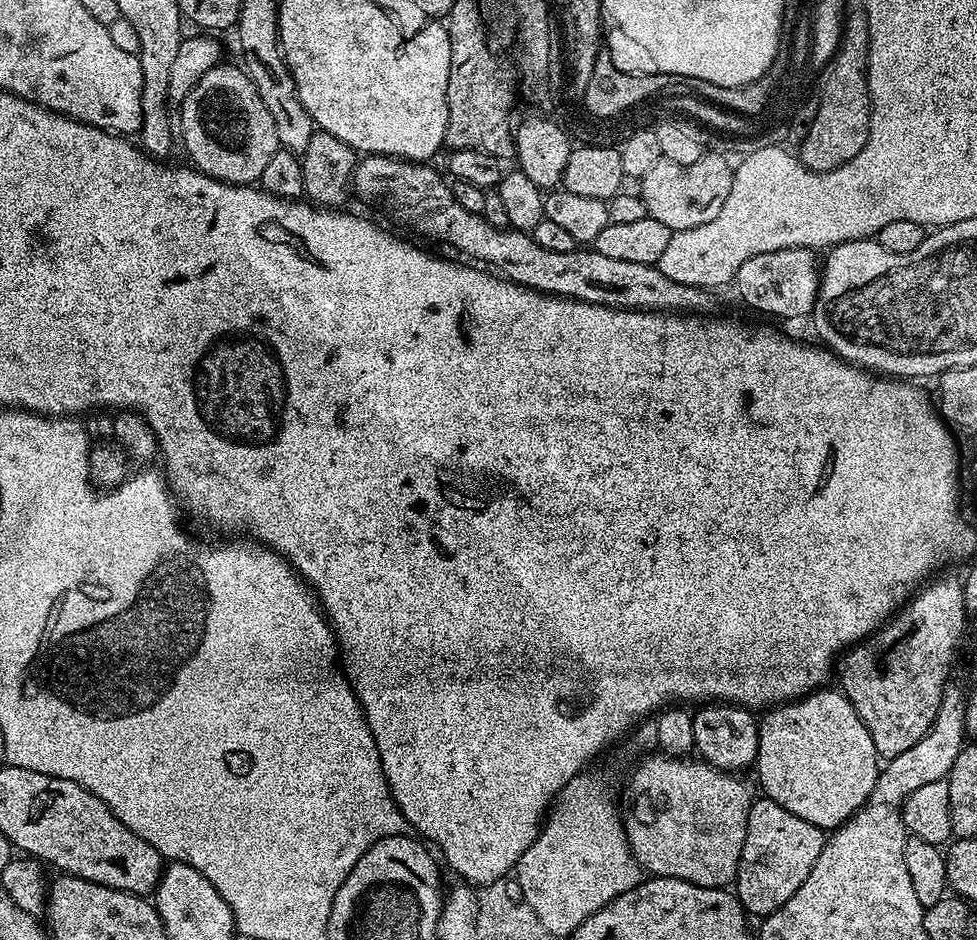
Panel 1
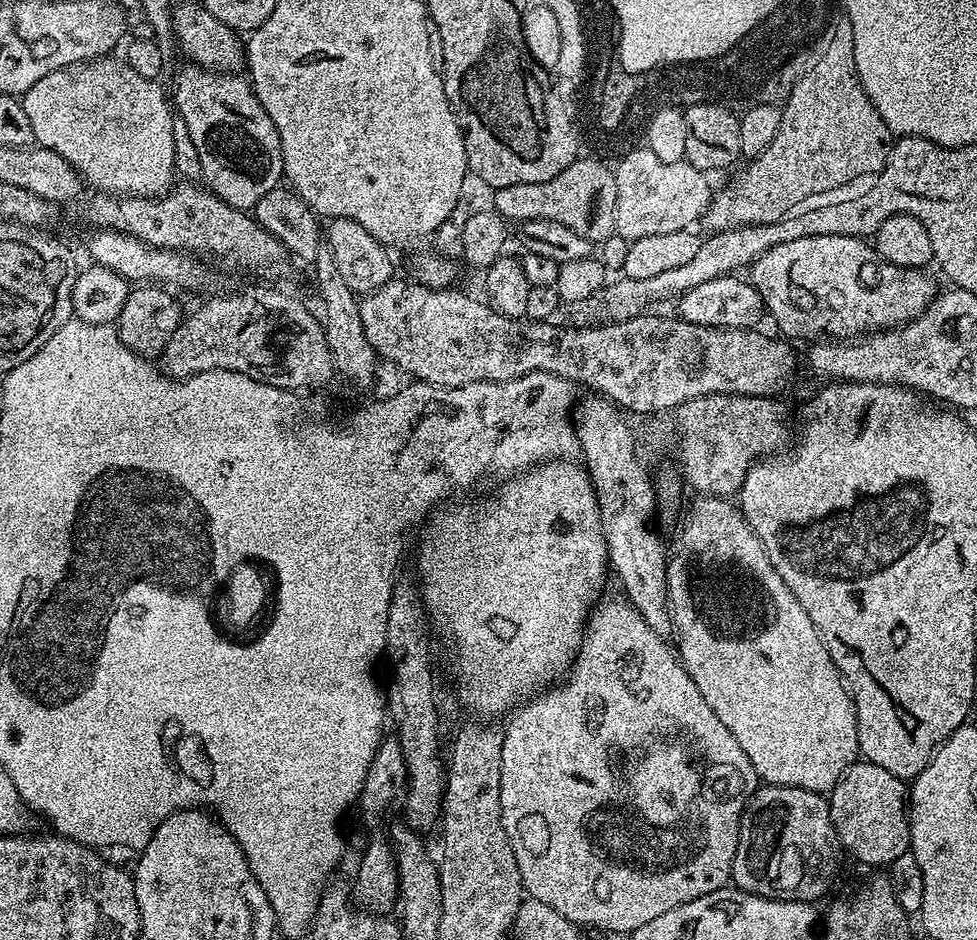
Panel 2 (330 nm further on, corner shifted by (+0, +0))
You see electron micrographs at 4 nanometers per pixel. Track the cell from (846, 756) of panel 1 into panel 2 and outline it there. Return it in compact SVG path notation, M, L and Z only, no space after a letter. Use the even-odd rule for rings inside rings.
M700 494L695 498L697 500L692 505L689 503L683 509L682 515L675 525L675 527L677 526L676 537L673 538L672 544L670 540L668 569L666 570L668 602L672 605L672 623L680 662L690 674L690 678L694 678L694 686L698 686L702 698L706 698L706 706L710 706L710 710L714 710L714 714L718 714L722 726L726 726L726 730L730 730L730 734L734 734L738 746L742 746L742 750L746 750L746 758L750 758L757 777L765 785L801 788L821 794L831 793L833 786L842 779L846 769L851 764L857 763L860 756L856 708L852 705L852 693L848 691L843 676L834 666L814 622L810 622L810 614L806 614L806 610L802 610L802 606L798 602L798 598L794 598L790 586L786 586L786 582L782 582L782 574L778 574L778 570L774 570L770 556L766 554L766 548L762 546L758 534L754 534L754 530L746 522L739 507L731 499L723 496Z

